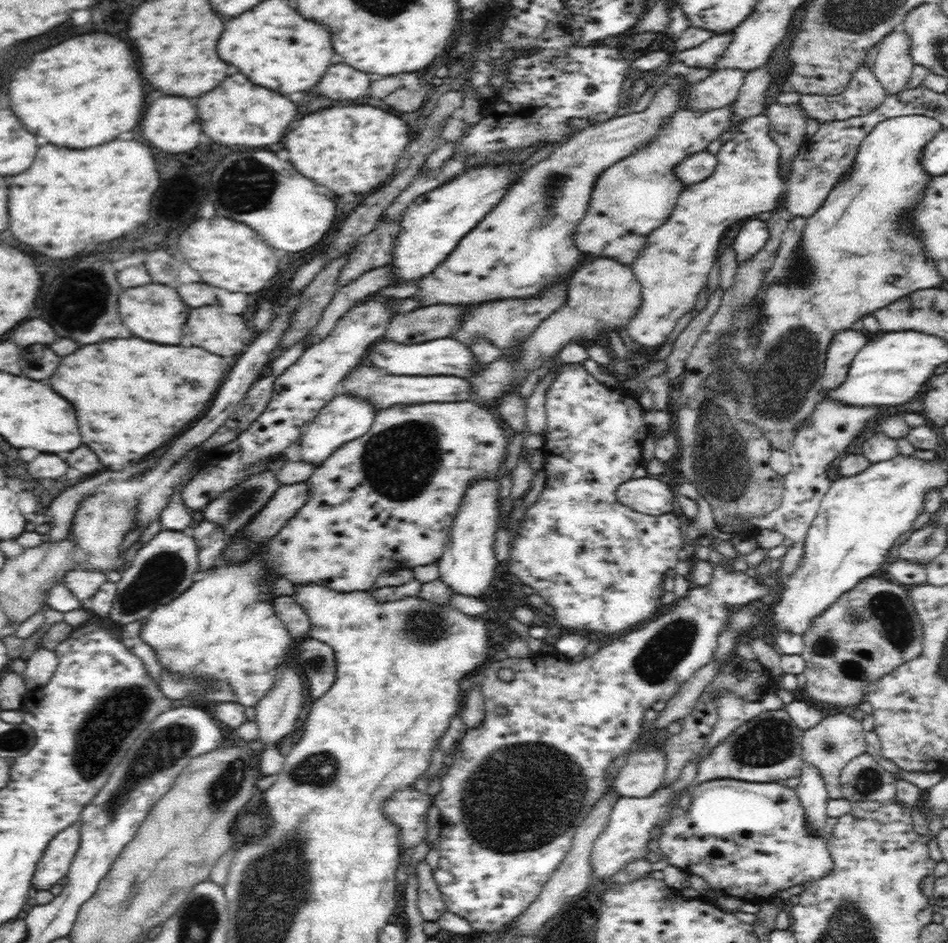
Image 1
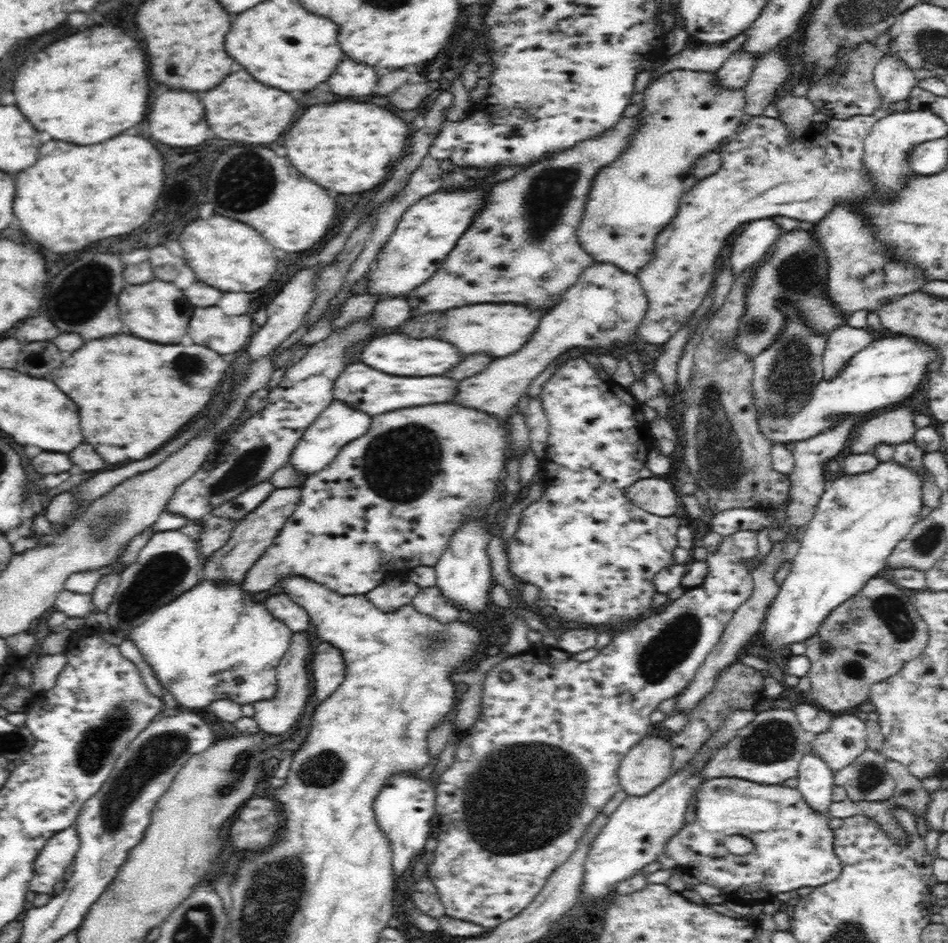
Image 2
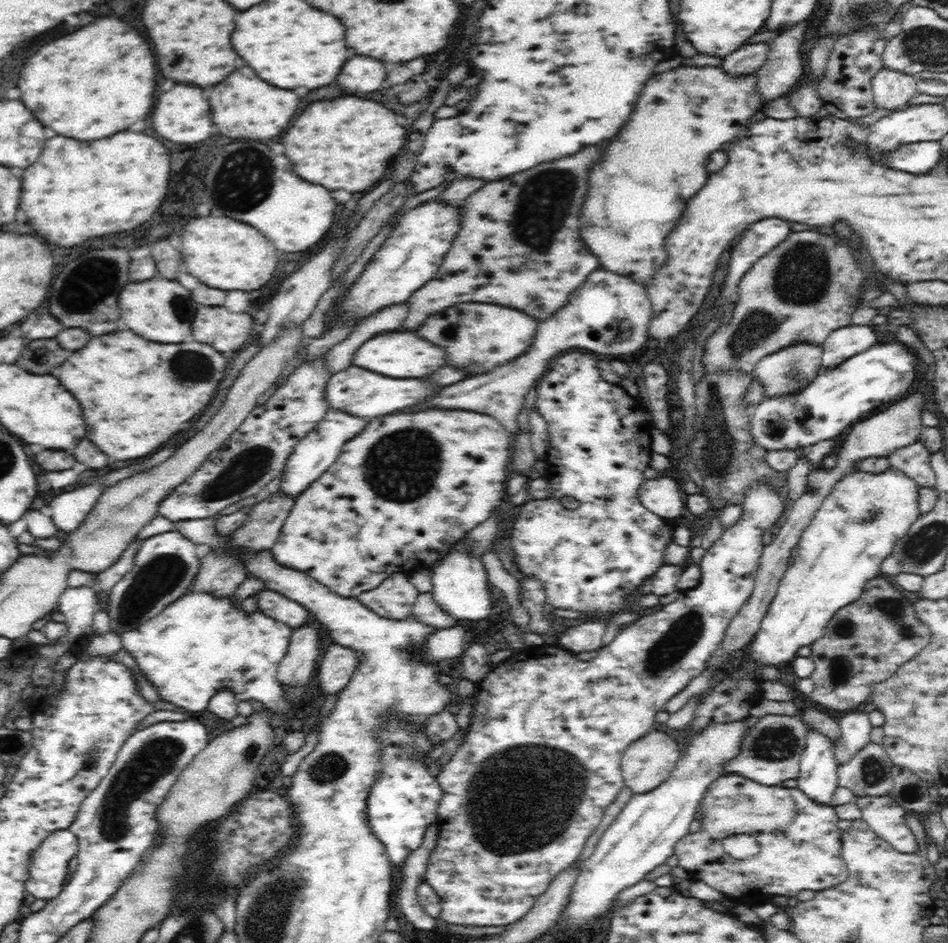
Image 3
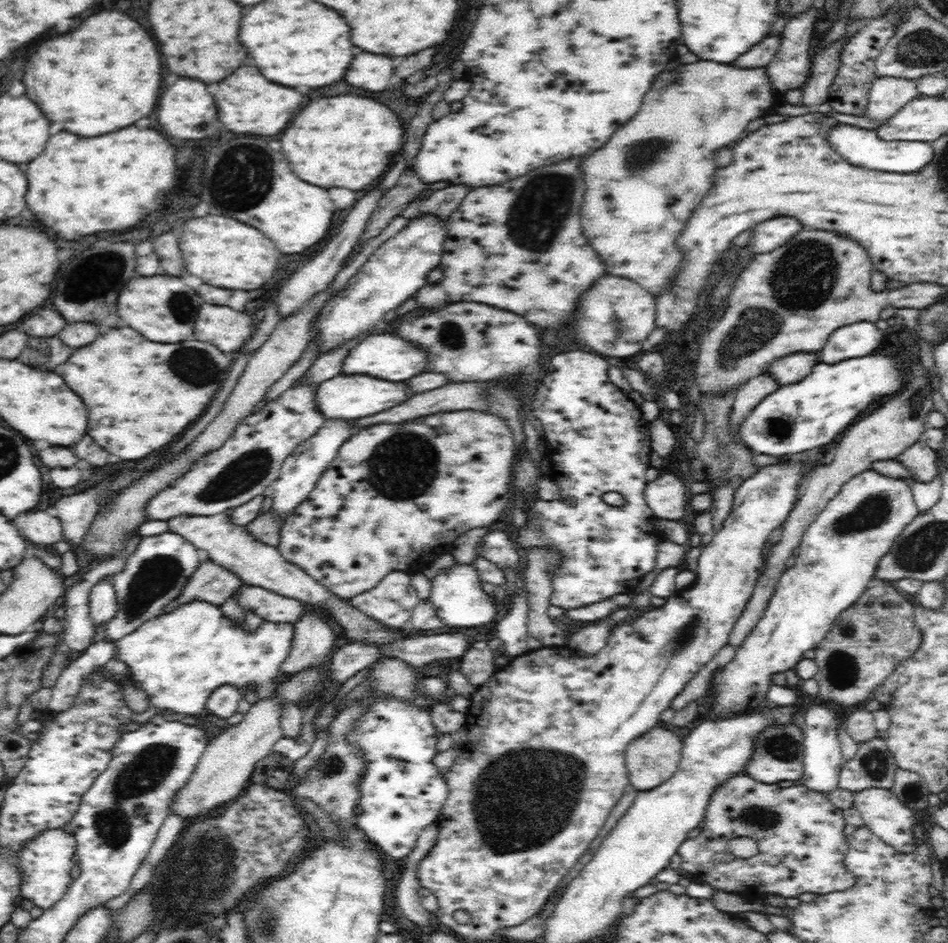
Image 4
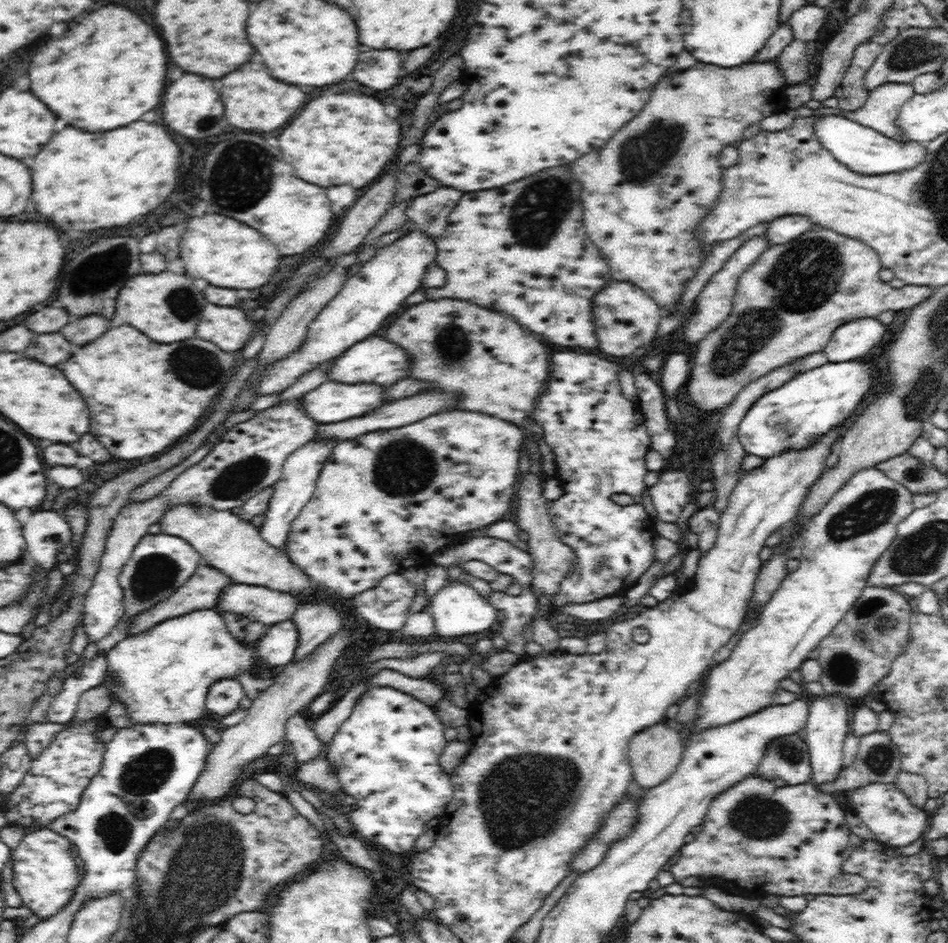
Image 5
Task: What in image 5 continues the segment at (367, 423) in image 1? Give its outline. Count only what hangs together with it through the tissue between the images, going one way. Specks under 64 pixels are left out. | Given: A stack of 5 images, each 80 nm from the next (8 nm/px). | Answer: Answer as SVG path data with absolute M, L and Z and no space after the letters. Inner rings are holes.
M330 437L327 439L312 439L288 455L288 458L283 462L282 476L273 484L269 507L265 512L264 522L259 527L260 536L266 543L285 552L290 525L302 508L305 507L305 504L312 498L322 466L326 464L328 456L332 454L334 446L338 443L338 439Z

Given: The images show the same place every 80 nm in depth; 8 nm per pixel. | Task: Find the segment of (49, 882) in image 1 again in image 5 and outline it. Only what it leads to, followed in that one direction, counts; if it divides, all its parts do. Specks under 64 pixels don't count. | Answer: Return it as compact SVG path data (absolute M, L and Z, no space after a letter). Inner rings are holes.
M48 827L26 833L14 850L12 886L20 895L23 905L41 920L55 915L68 904L80 884L74 857L71 840Z

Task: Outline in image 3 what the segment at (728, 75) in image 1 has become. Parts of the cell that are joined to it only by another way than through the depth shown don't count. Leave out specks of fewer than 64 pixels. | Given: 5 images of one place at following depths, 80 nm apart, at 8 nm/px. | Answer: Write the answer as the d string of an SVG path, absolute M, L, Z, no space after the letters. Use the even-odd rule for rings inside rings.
M769 42L744 44L732 54L725 56L721 67L730 76L753 74L767 59L770 50L769 46Z

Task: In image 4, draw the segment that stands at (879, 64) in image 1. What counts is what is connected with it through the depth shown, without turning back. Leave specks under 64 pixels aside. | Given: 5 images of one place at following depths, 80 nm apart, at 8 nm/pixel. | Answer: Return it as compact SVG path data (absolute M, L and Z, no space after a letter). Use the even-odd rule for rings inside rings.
M892 76L878 77L873 79L867 112L862 116L873 119L876 127L882 126L918 96L915 80Z

